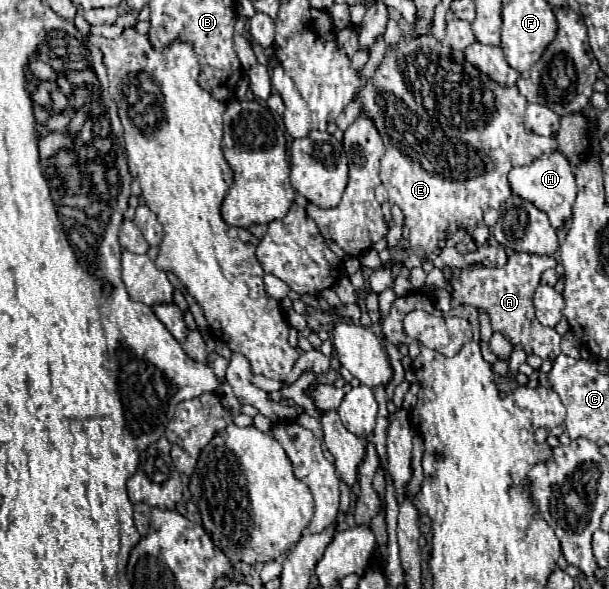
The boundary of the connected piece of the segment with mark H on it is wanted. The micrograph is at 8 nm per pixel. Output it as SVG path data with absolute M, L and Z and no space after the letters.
M551 152L551 154L543 154L537 160L533 160L527 166L515 166L509 172L509 184L513 188L515 194L519 194L523 200L533 202L539 210L543 210L553 228L559 228L569 216L571 216L571 206L575 202L575 174L571 164L567 162L567 158L561 152Z

